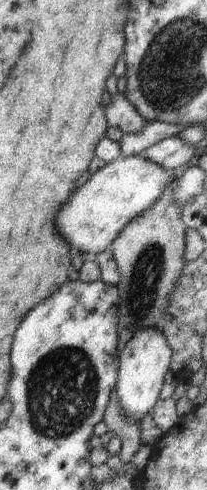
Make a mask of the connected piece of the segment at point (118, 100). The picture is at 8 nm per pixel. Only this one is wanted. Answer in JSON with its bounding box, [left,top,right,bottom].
[106,93,150,135]

